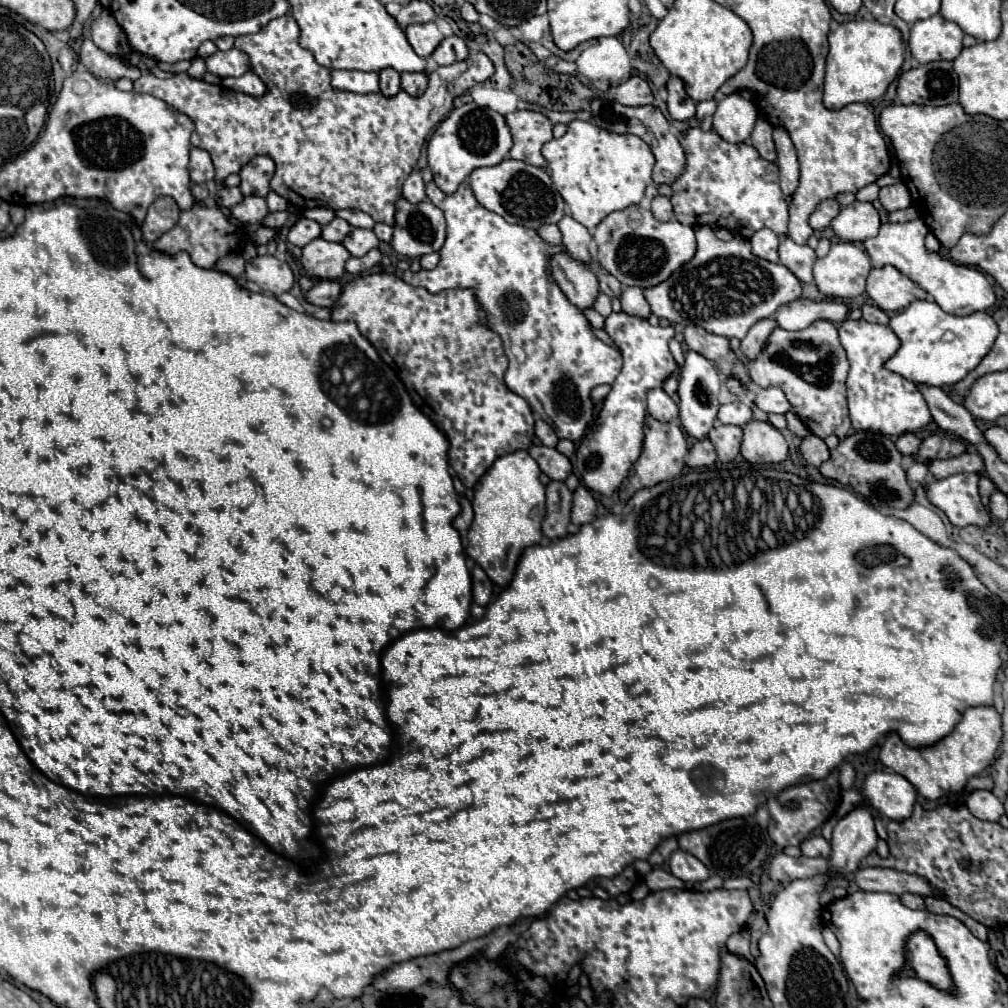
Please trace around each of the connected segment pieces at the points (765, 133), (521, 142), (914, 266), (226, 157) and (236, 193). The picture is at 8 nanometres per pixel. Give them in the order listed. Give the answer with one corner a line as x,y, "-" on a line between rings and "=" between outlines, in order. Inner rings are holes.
759,119
759,121
755,123
753,133
751,133
751,145
759,151
759,155
761,155
765,161
771,161
771,163
773,163
773,161
777,159
777,153
775,153
775,145
773,145
771,133
773,133
773,127
771,127
767,121
=
515,111
509,113
505,119
507,127
511,127
513,137
511,157
535,167
545,167
541,147
553,137
551,121
535,111
=
921,219
907,221
907,223
887,223
879,229
877,237
867,239
863,245
875,267
883,267
883,265
897,267
917,287
927,291
945,313
965,317
977,311
993,309
997,299
987,277
975,267
951,263
949,259
939,257
939,253
929,253
923,245
925,235
927,235
927,225
=
291,15
277,17
269,25
261,27
255,35
241,35
235,39
235,47
245,51
251,59
255,73
267,83
269,91
263,97
251,97
237,93
220,85
205,83
179,73
171,79
157,79
153,73
145,73
135,81
137,93
149,93
163,99
175,111
181,111
195,123
195,133
191,145
205,149
215,165
215,183
225,185
225,179
253,159
255,155
267,155
275,161
275,179
271,189
285,197
289,205
297,209
327,207
339,209
359,209
371,215
377,223
395,225
395,199
401,195
401,185
407,175
415,169
423,143
427,141
431,129
435,129
453,109
453,101
475,87
491,79
495,67
485,53
471,53
465,61
457,61
447,67
437,67
429,75
429,87
421,97
411,97
405,91
385,99
381,93
357,95
343,93
331,87
329,69
319,65
315,57
299,45
299,27
=
221,187
215,197
215,203
219,207
227,207
227,209
231,209
235,203
241,203
241,201
243,201
243,195
241,195
239,187

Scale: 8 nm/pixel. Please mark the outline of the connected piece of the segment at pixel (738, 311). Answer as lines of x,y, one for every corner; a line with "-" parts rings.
697,227
695,235
695,257
667,281
643,291
653,315
659,319
699,325
707,333
743,339
751,325
771,317
781,305
801,297
801,281
787,267
755,257
747,239
737,235
729,243
719,241
713,227

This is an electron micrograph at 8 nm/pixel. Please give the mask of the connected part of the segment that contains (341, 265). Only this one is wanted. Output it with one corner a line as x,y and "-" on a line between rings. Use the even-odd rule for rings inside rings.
319,237
303,247
301,265
307,275
317,281
335,281
345,273
345,263
349,257
349,251
341,243
331,243

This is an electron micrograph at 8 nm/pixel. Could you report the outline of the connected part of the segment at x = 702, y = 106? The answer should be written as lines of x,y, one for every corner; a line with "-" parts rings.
715,99
699,102
696,108
695,117
698,120
702,120
705,116
713,115
716,108
717,101

